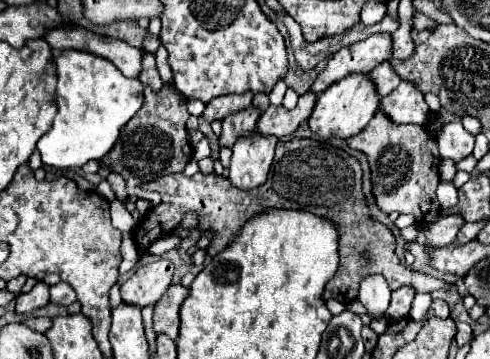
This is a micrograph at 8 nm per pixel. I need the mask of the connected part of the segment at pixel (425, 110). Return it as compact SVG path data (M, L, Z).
M401 80L401 84L385 98L381 98L379 108L385 110L389 118L397 124L427 124L431 118L431 110L423 98L425 94L413 86L413 82Z

